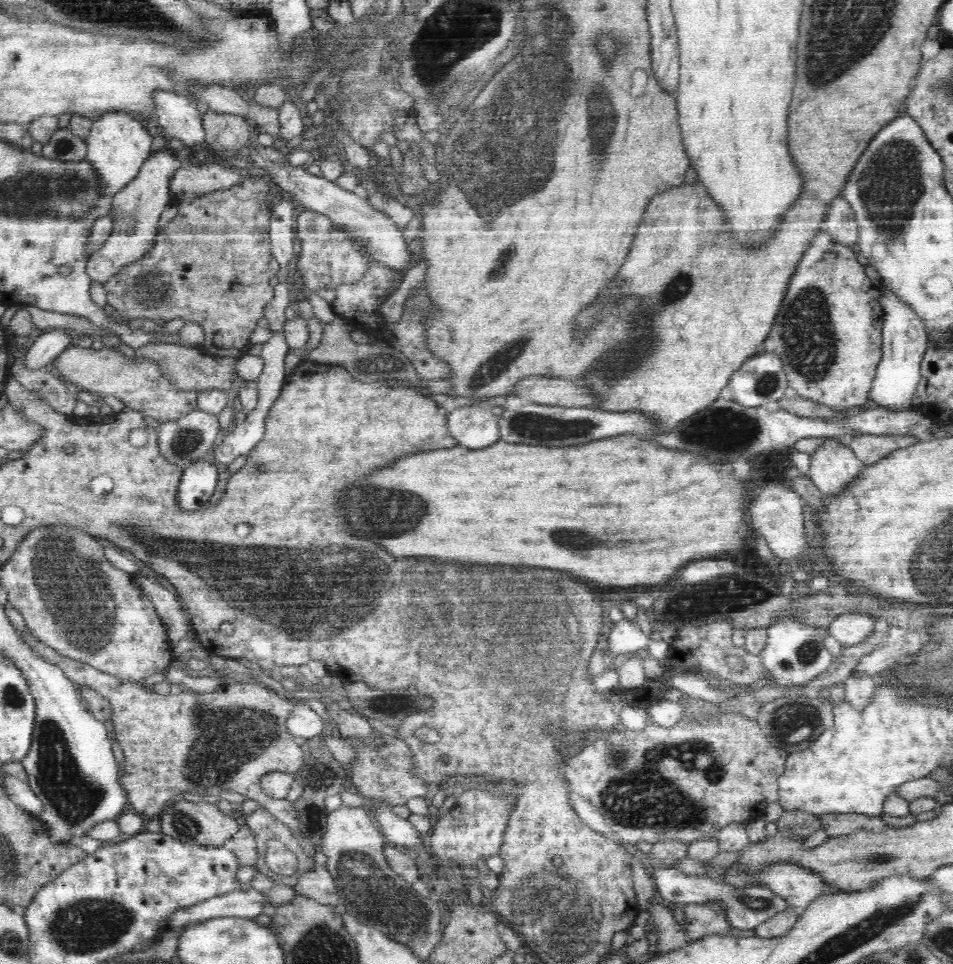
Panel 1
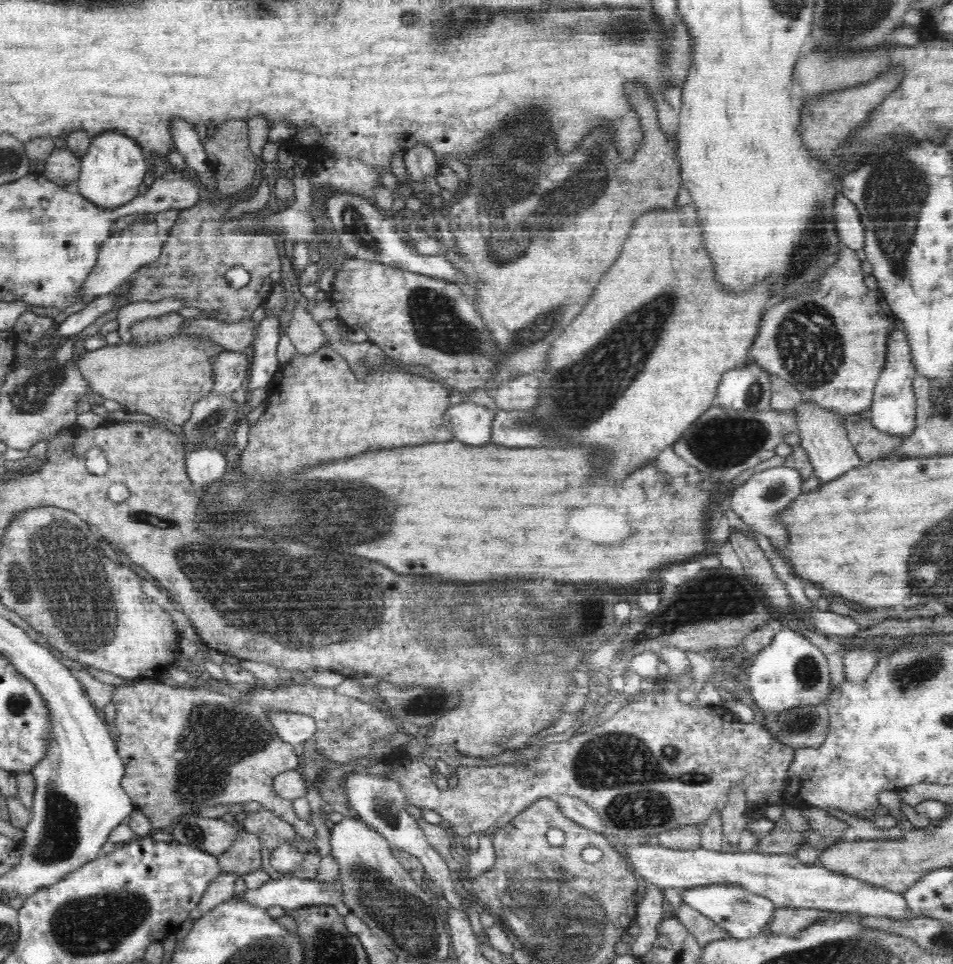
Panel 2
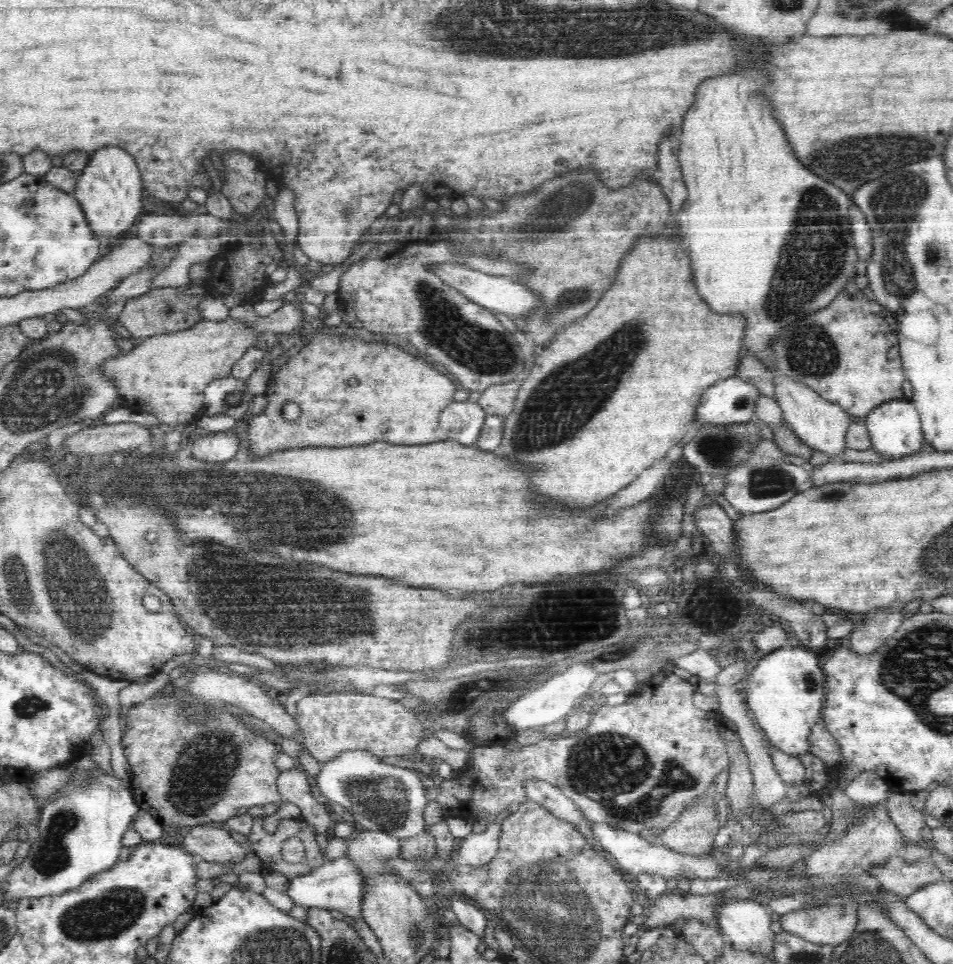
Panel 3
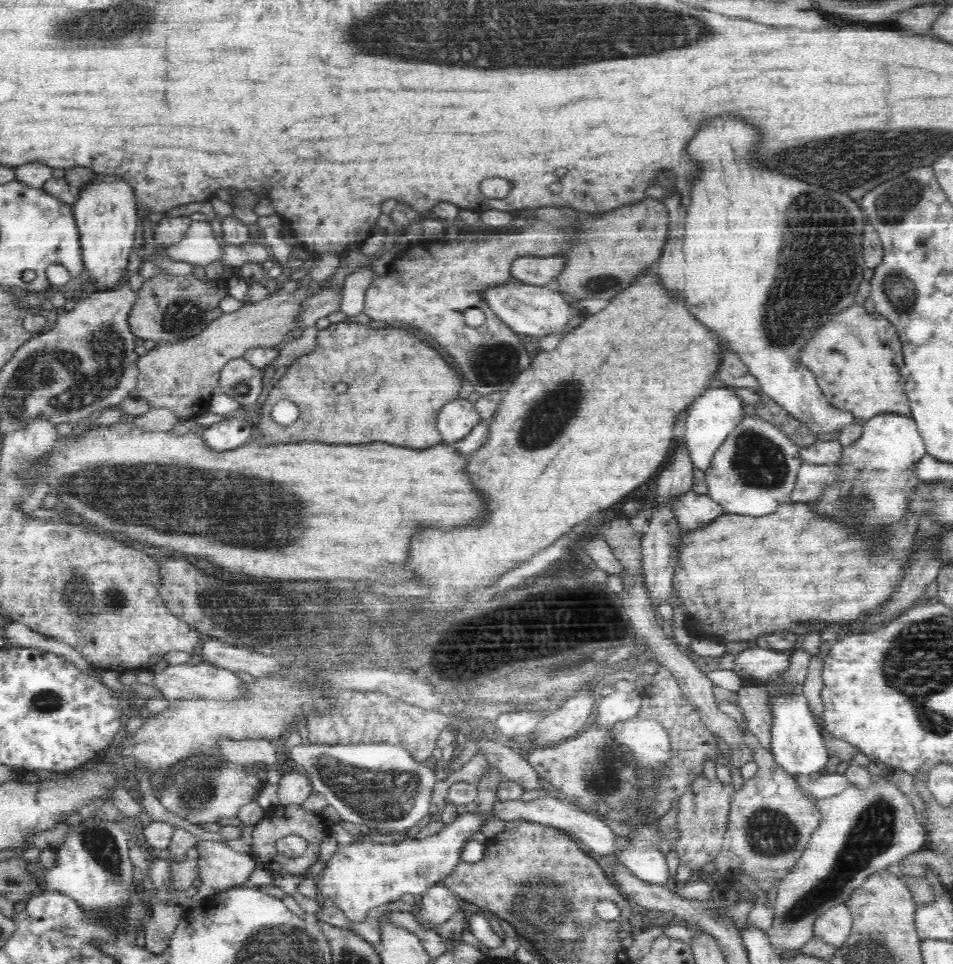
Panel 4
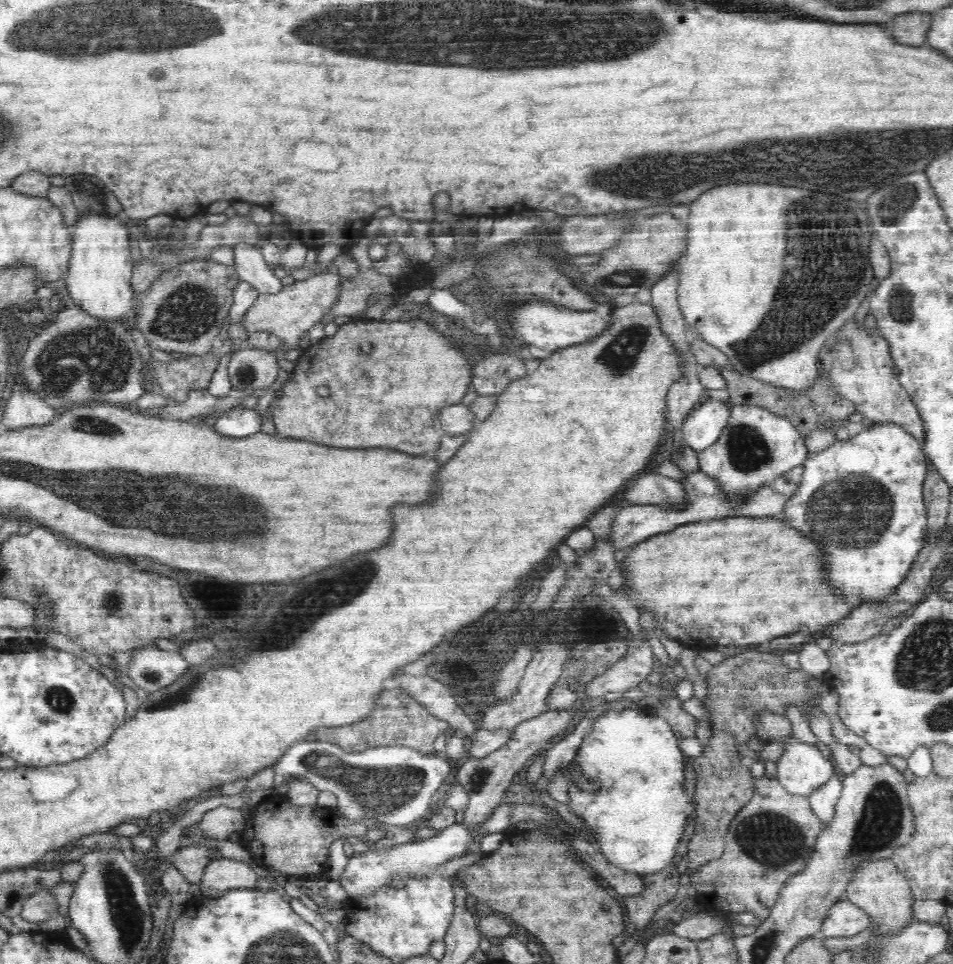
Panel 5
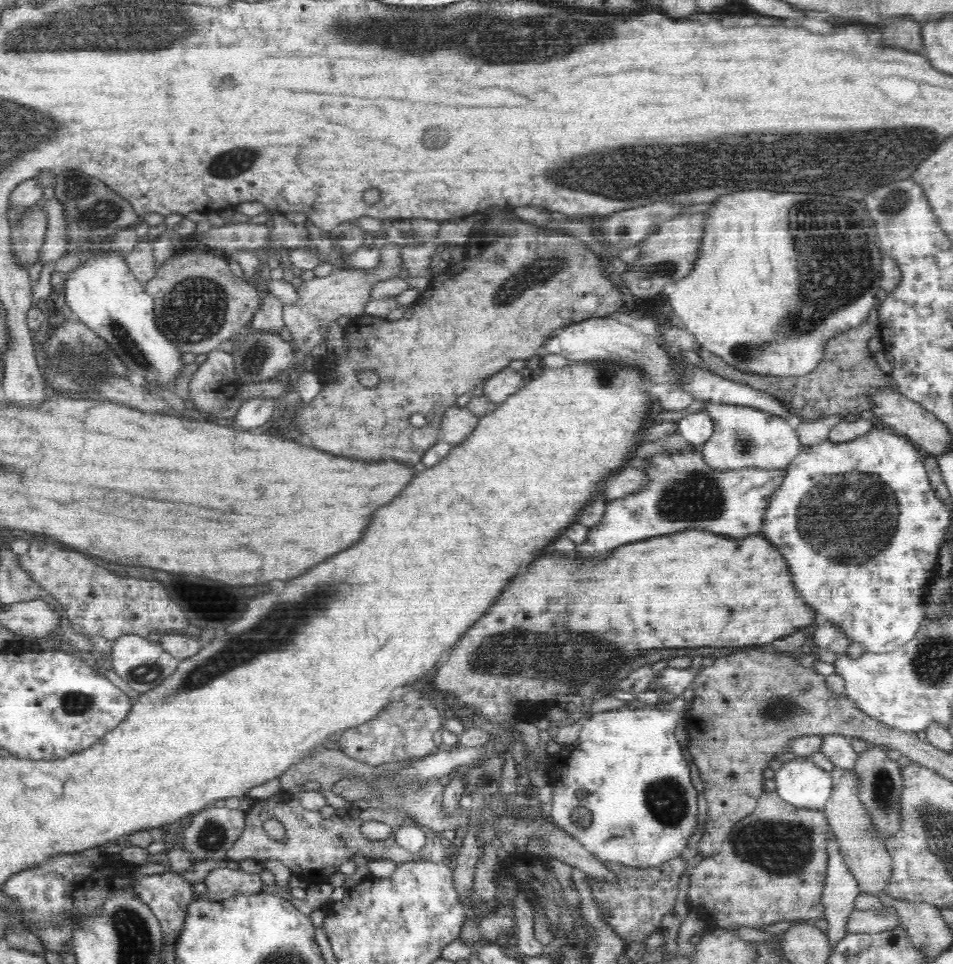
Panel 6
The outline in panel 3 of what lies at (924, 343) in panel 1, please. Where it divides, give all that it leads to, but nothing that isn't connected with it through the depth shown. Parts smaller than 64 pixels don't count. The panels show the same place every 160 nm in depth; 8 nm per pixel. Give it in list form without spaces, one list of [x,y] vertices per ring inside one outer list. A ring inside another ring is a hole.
[[[892,399],[888,403],[879,404],[865,417],[865,425],[870,435],[870,450],[875,454],[900,459],[915,454],[924,447],[920,415],[909,399]]]

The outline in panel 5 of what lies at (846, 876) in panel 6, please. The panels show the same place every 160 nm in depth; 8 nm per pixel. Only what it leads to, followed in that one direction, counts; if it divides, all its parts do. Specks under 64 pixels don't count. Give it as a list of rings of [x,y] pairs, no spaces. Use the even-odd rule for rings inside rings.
[[[836,773],[807,796],[815,815],[820,819],[822,829],[828,826],[827,822],[834,816],[842,790],[841,775]]]

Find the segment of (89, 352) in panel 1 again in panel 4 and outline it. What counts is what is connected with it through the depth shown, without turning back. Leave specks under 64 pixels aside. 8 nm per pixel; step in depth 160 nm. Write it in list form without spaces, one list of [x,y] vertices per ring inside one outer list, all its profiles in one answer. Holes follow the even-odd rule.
[[[309,287],[291,293],[282,289],[261,301],[237,306],[232,313],[222,313],[201,334],[176,344],[157,344],[136,360],[138,386],[136,397],[148,400],[151,408],[167,408],[180,419],[199,417],[208,409],[212,395],[219,386],[221,370],[234,358],[244,356],[250,348],[281,347],[290,339],[291,328],[302,312],[303,300],[310,295]]]

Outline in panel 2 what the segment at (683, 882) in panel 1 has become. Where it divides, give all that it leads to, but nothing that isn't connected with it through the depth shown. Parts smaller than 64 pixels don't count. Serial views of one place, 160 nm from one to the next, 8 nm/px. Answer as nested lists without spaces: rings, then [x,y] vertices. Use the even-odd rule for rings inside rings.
[[[711,884],[685,888],[681,894],[684,904],[712,919],[720,928],[728,931],[731,938],[749,939],[767,932],[768,922],[777,909],[774,902],[766,897],[748,892],[744,887],[735,884]]]

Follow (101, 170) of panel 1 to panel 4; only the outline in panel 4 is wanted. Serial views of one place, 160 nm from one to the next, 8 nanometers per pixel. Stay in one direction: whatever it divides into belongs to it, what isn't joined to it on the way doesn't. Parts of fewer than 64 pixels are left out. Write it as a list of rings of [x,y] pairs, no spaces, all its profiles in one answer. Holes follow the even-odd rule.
[[[108,175],[97,176],[89,182],[78,195],[72,210],[80,245],[82,245],[82,262],[96,286],[104,290],[106,286],[114,286],[128,264],[128,254],[132,252],[136,226],[138,226],[138,207],[136,207],[134,191],[130,185],[120,178],[110,178]]]

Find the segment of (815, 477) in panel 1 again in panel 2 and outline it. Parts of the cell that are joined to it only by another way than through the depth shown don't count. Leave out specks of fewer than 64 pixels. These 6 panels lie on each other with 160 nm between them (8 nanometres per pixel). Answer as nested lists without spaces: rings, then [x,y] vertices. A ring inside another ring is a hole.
[[[810,400],[798,404],[791,414],[795,422],[798,423],[801,447],[808,453],[814,476],[818,478],[820,484],[836,480],[853,468],[867,465],[867,462],[857,455],[855,448],[849,441],[848,428],[846,427],[848,422],[842,416],[838,416],[837,413],[828,408],[822,408],[821,405]]]

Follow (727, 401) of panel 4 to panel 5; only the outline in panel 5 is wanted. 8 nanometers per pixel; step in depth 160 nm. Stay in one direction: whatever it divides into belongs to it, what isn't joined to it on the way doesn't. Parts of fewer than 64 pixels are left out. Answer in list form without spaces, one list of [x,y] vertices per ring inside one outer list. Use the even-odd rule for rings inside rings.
[[[704,399],[683,420],[682,438],[692,450],[702,452],[722,436],[728,418],[728,405],[722,401]]]

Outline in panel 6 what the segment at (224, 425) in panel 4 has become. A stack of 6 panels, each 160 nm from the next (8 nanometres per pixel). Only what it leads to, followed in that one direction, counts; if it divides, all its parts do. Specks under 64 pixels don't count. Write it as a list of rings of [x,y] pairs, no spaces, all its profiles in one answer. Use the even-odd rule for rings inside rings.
[[[250,398],[239,406],[232,426],[238,430],[262,430],[262,426],[268,426],[274,406],[273,399]]]

